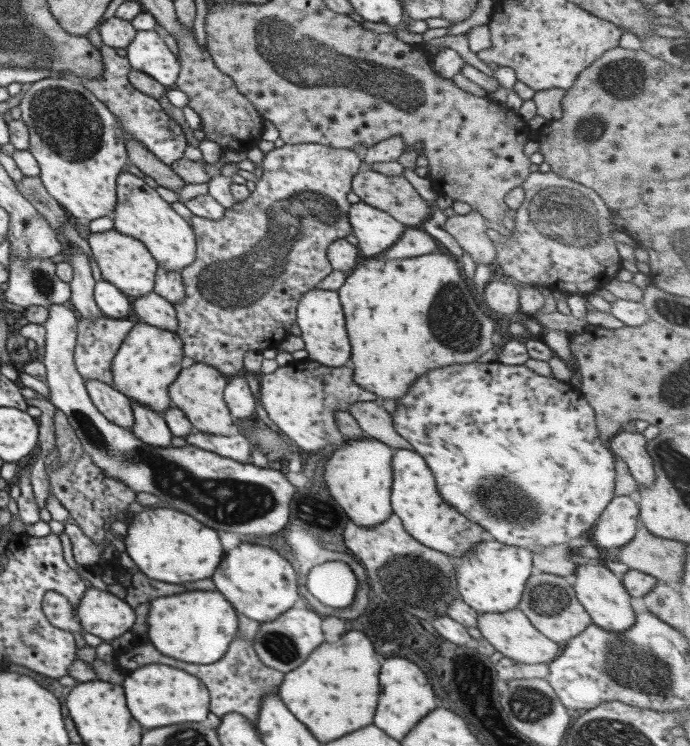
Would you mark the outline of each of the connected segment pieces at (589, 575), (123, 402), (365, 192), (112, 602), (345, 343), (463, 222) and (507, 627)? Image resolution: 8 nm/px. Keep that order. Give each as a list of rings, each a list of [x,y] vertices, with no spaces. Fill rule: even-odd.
[[[580,563],[575,567],[574,576],[574,595],[589,615],[591,623],[615,633],[628,629],[634,623],[635,614],[629,603],[630,594],[624,589],[620,578],[613,575],[604,564]]]
[[[97,380],[83,381],[83,388],[91,404],[112,424],[123,429],[131,429],[133,415],[130,402],[113,386]]]
[[[362,168],[353,175],[350,191],[356,194],[361,202],[386,212],[407,227],[420,227],[431,214],[430,205],[421,199],[419,193],[402,175],[390,177],[370,168]]]
[[[86,589],[75,608],[80,626],[101,641],[111,642],[130,630],[135,622],[133,609],[107,591]]]
[[[313,288],[304,292],[296,304],[295,324],[299,327],[308,360],[325,365],[327,368],[340,367],[349,363],[351,351],[337,291]]]
[[[470,209],[467,214],[447,217],[443,229],[457,241],[463,253],[467,253],[475,266],[493,263],[496,258],[494,242],[485,235],[487,226],[480,212]]]
[[[517,608],[507,612],[478,613],[476,628],[496,652],[501,653],[507,659],[516,660],[525,665],[548,663],[560,653],[561,645],[545,638],[536,628],[533,628],[529,619]]]

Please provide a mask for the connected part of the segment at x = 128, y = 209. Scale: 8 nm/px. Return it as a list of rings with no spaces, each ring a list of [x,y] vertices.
[[[122,170],[116,176],[116,197],[114,210],[110,215],[114,222],[112,229],[140,240],[158,267],[180,272],[194,261],[196,240],[192,228],[141,177]]]

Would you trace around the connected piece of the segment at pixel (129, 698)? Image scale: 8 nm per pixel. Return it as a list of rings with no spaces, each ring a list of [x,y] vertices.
[[[145,664],[133,670],[121,684],[129,714],[145,728],[181,724],[181,722],[203,722],[207,718],[207,690],[195,678],[183,670],[169,668],[165,664]]]

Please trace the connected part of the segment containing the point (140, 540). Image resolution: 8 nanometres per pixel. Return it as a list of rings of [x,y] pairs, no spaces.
[[[132,507],[133,518],[127,518],[127,535],[121,539],[125,545],[127,556],[135,563],[136,568],[143,572],[147,578],[167,582],[169,584],[181,584],[184,582],[195,582],[209,578],[215,572],[215,566],[219,564],[219,552],[223,556],[223,550],[219,550],[219,538],[217,532],[199,524],[197,520],[188,514],[179,512],[169,507]]]

